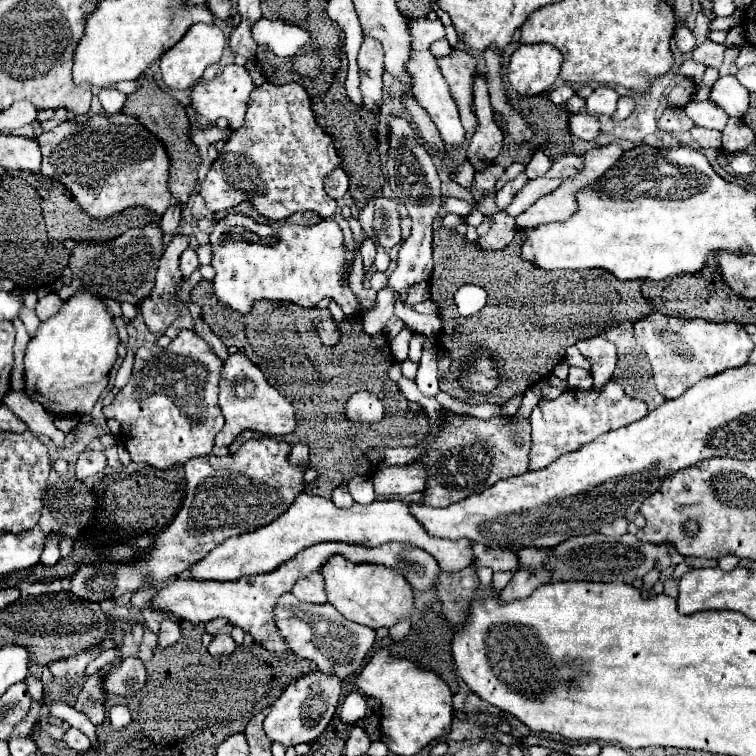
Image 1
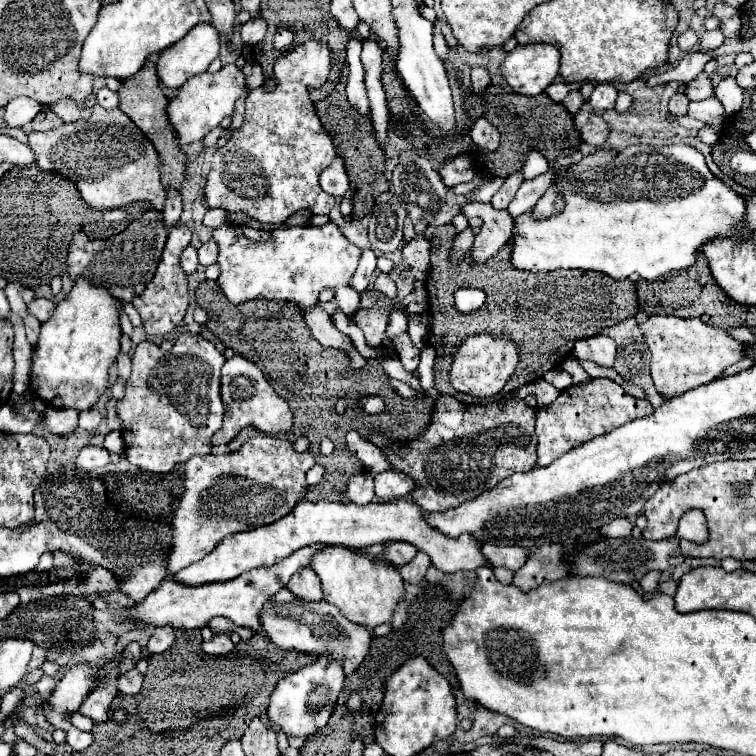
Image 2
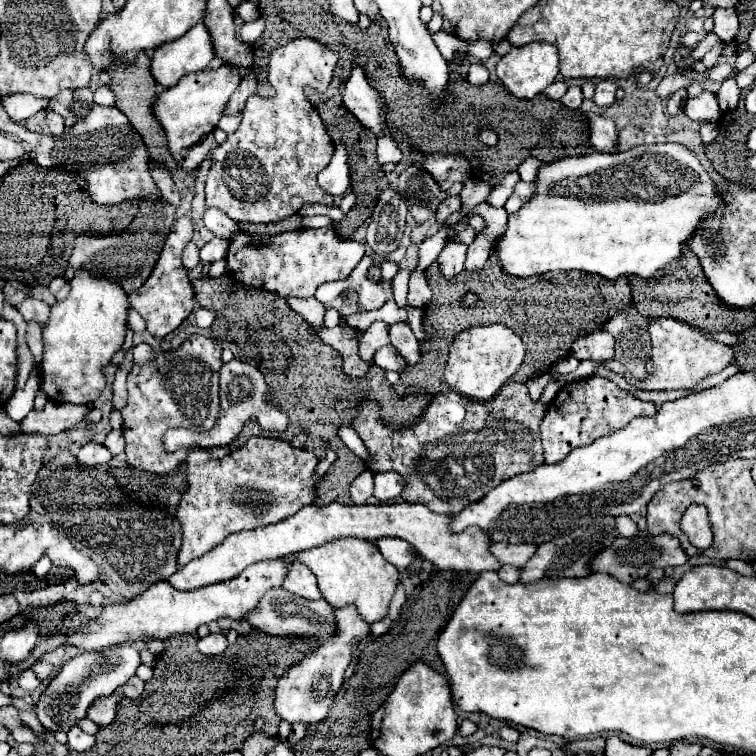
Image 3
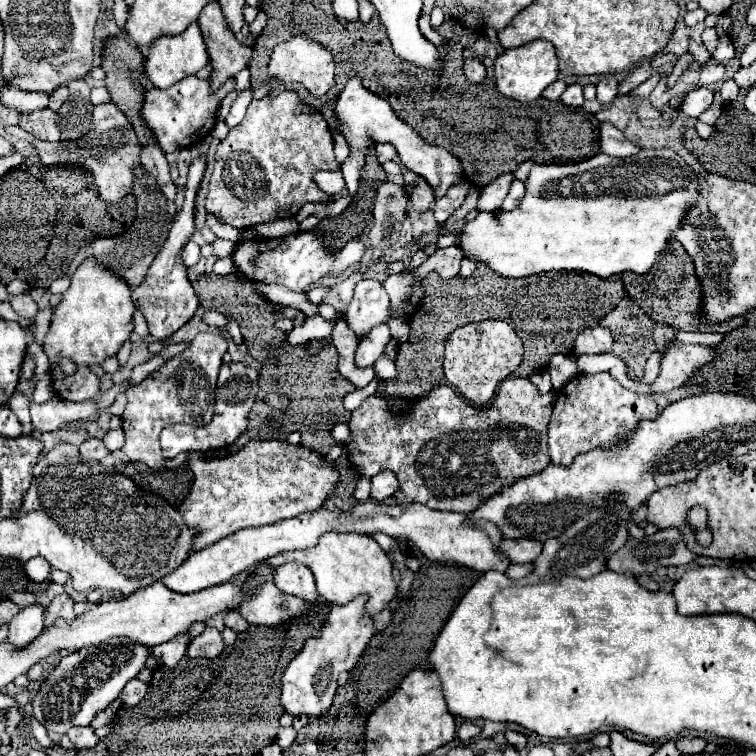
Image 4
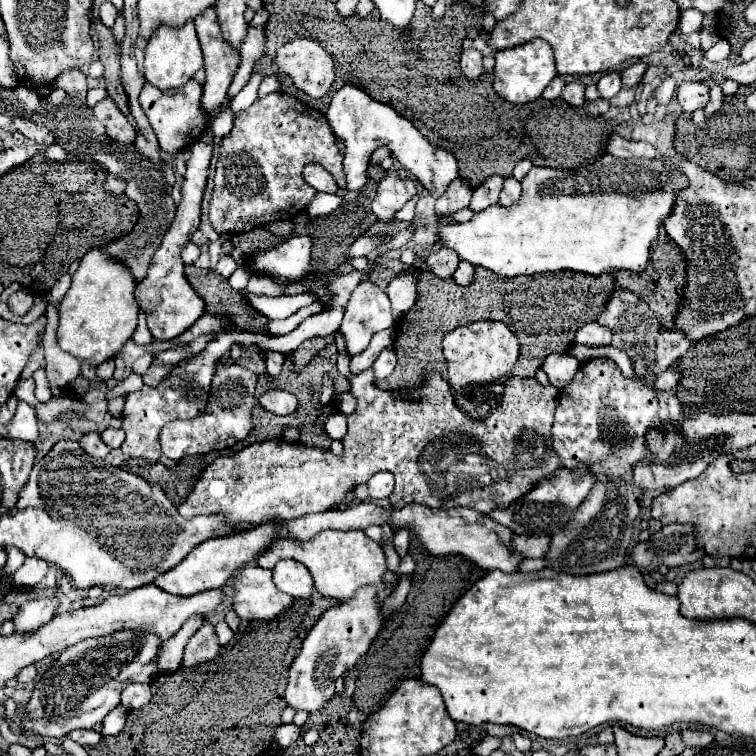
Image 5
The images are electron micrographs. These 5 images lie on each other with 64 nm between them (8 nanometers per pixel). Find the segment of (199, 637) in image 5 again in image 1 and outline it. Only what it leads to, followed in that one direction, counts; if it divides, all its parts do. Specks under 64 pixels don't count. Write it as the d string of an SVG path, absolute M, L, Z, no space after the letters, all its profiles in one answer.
M218 634L214 636L212 644L208 646L208 652L212 656L224 656L224 654L232 654L236 650L236 642L232 640L230 634Z

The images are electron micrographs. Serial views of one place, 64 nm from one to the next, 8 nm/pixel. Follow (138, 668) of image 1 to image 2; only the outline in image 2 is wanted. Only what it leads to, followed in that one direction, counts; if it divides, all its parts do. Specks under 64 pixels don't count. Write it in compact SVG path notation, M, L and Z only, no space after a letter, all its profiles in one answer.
M130 668L128 672L124 672L124 676L118 676L118 692L120 694L138 694L140 688L142 688L142 680L144 680L144 674L138 672L138 668Z

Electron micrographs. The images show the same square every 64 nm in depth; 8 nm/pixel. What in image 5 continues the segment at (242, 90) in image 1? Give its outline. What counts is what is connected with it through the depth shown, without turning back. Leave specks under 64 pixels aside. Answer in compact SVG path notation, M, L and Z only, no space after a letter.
M188 80L186 84L182 84L180 88L172 88L172 90L158 90L152 84L144 84L142 92L140 92L140 104L142 110L146 112L150 126L158 138L158 144L164 152L168 154L176 154L188 146L192 146L200 132L204 132L204 128L208 128L210 116L204 112L202 104L200 104L200 96L202 96L202 84L196 80Z

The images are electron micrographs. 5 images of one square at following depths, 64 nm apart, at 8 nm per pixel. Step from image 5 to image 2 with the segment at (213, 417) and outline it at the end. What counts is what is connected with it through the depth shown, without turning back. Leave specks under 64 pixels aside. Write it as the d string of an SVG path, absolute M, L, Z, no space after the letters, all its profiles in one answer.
M234 354L226 360L222 366L222 388L224 392L224 419L222 428L212 436L212 444L228 444L242 428L254 426L264 434L286 434L292 428L292 410L288 402L274 392L274 388L268 384L264 374L258 370L256 364L252 364L248 358Z

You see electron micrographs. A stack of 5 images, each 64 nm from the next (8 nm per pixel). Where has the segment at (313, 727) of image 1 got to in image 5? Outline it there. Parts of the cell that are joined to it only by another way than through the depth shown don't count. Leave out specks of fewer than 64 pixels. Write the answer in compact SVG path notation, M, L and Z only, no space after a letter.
M370 586L358 588L352 600L328 608L306 636L300 654L290 666L288 686L284 692L286 704L294 710L320 710L334 696L336 678L348 672L360 660L360 656L368 652L370 642L376 638L380 626L380 604L376 602L376 592Z

